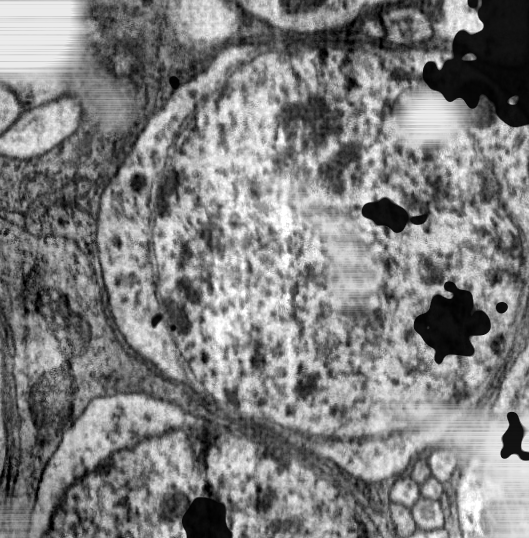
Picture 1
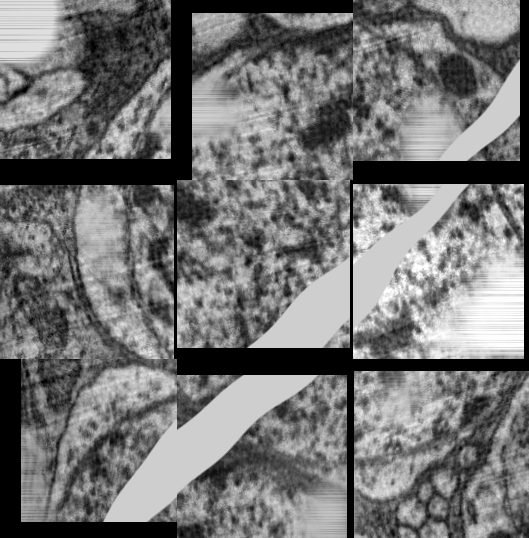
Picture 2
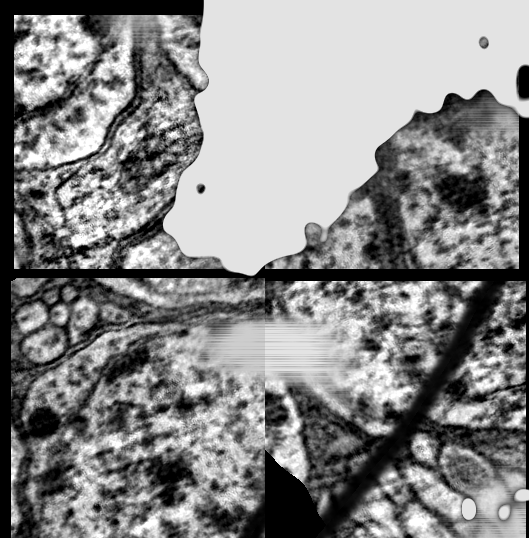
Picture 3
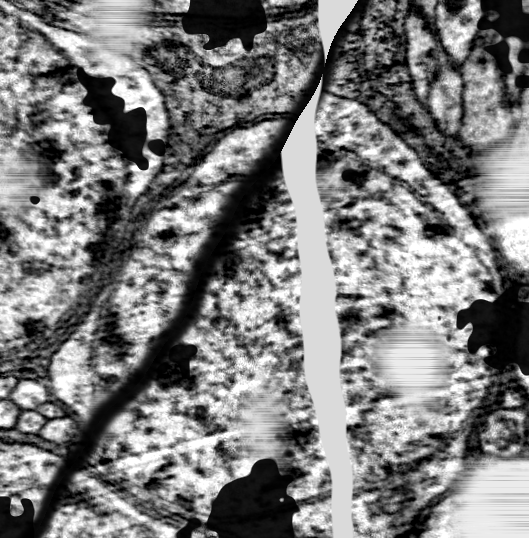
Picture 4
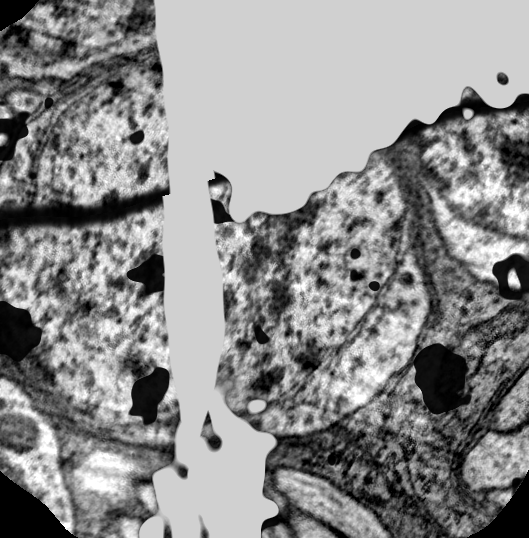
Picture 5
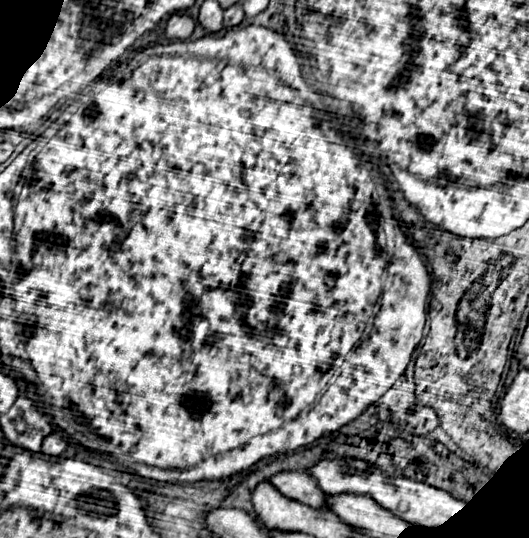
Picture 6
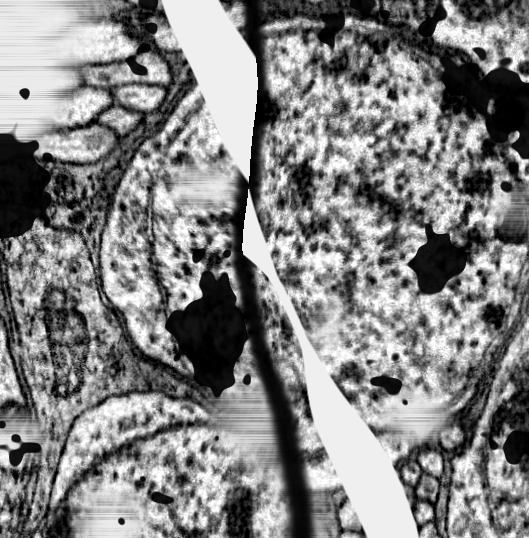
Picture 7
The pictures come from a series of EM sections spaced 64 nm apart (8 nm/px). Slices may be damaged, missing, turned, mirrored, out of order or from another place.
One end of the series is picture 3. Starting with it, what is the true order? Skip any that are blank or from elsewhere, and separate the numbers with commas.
3, 7, 6, 5, 4, 2, 1

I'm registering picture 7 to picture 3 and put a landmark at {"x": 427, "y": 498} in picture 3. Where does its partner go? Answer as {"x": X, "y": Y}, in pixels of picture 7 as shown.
{"x": 93, "y": 92}

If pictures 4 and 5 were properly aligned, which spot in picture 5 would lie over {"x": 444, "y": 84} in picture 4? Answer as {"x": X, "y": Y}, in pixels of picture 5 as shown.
{"x": 297, "y": 508}

